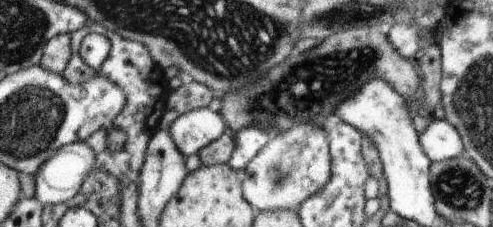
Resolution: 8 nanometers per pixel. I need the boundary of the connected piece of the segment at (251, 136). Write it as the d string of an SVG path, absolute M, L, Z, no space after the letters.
M253 125L237 133L236 151L228 165L237 172L243 172L249 163L268 145L272 135L259 125Z

